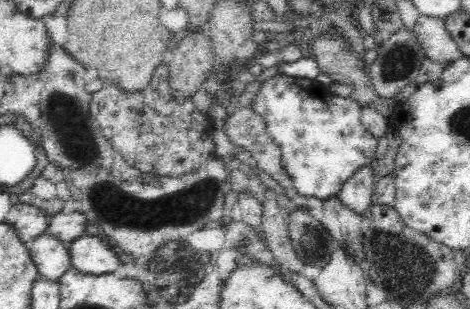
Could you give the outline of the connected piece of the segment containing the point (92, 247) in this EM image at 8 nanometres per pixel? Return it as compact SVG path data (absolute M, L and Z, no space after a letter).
M81 235L67 244L72 268L87 275L111 273L119 267L119 259L99 237Z

